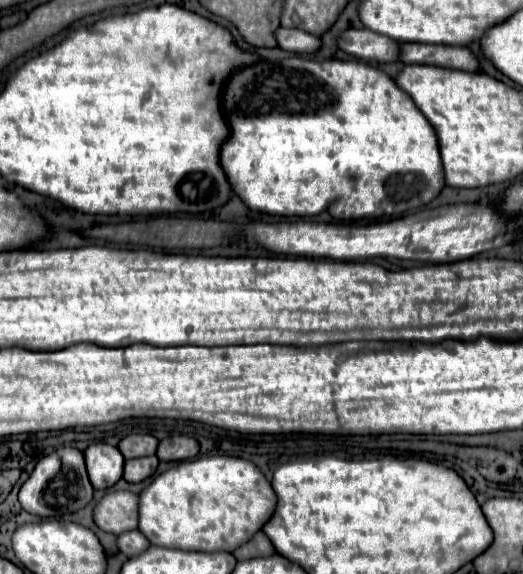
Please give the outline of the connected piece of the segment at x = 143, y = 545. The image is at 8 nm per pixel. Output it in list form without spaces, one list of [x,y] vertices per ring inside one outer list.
[[[132,530],[132,532],[124,532],[118,536],[118,548],[122,550],[122,554],[126,554],[128,558],[138,556],[140,552],[144,552],[150,546],[150,542],[146,540],[146,536],[140,530]]]

